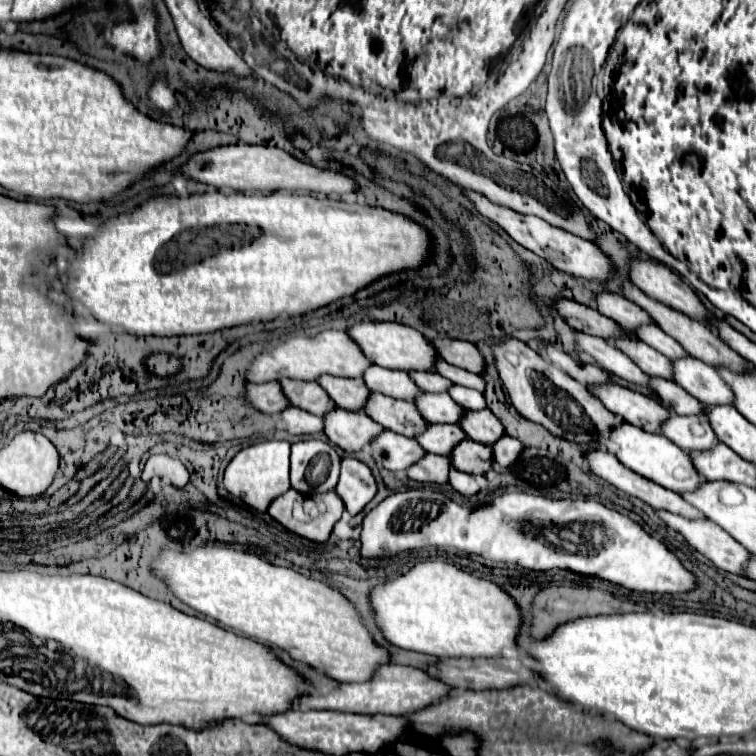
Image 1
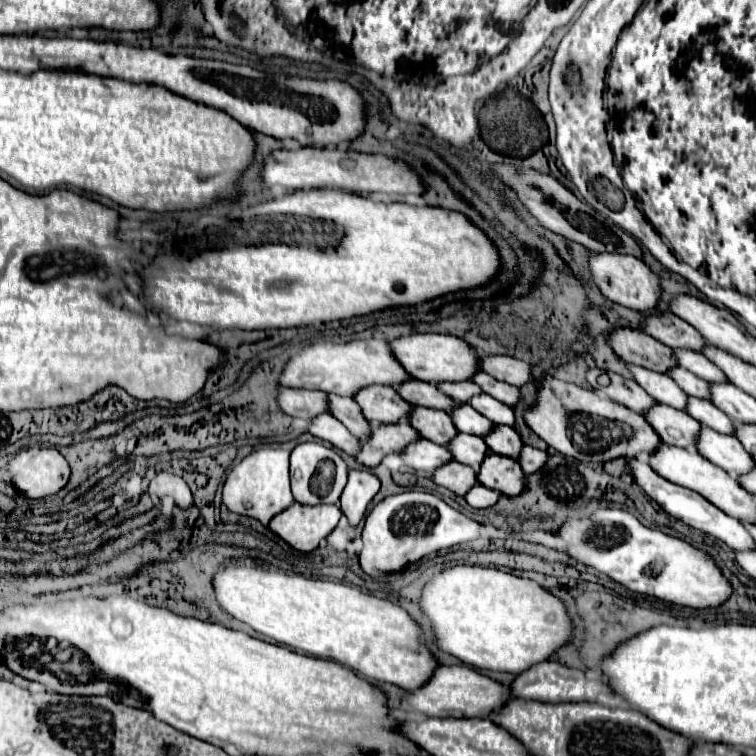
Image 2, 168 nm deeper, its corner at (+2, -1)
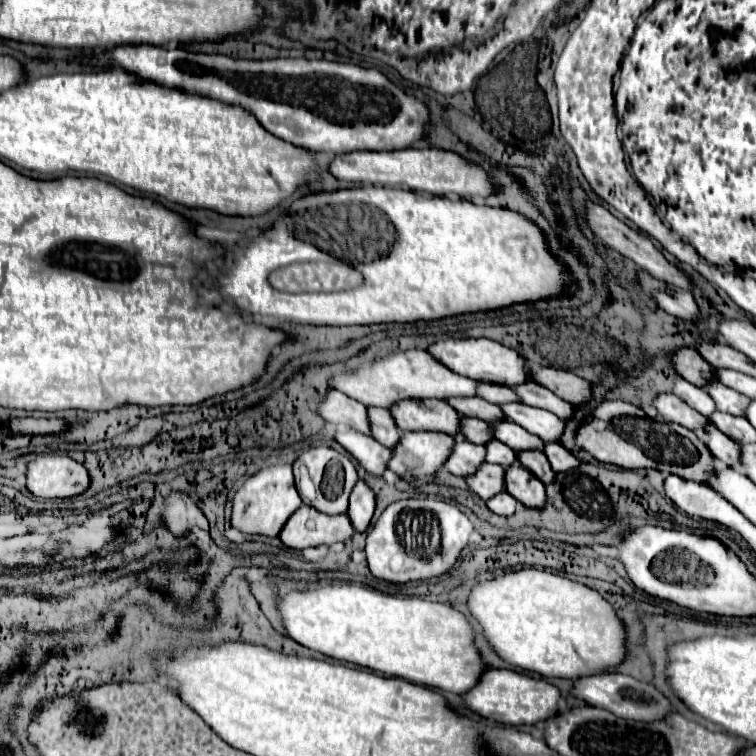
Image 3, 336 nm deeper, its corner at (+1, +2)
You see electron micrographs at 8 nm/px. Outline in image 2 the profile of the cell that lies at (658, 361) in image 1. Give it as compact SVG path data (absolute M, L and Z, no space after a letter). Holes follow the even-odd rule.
M681 367L669 369L667 375L669 375L687 395L695 395L695 397L709 399L709 397L707 397L707 381L705 381L705 379L699 379L697 375L693 375L693 373L689 373L687 369L681 369Z

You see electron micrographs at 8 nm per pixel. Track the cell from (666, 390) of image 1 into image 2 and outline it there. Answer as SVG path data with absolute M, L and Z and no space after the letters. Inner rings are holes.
M687 397L685 413L719 433L731 433L731 429L733 429L733 421L723 411L719 411L715 405L711 405L711 401Z

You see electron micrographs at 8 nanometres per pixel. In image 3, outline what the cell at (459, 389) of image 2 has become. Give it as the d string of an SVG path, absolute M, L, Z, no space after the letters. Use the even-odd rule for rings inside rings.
M480 384L480 396L482 396L484 400L492 402L492 404L522 402L520 396L518 396L514 390L506 388L506 386L496 386L496 384L492 384L492 386L484 386L484 384Z

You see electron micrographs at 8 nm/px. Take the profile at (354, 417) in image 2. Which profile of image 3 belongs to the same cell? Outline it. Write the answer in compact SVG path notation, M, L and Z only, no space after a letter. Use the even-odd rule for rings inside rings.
M368 408L368 414L370 414L370 422L372 422L372 436L380 444L394 448L400 442L400 432L398 432L398 426L396 426L390 410Z

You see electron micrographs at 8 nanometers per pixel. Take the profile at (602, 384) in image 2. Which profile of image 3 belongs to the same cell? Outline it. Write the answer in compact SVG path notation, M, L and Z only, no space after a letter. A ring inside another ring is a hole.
M660 394L660 396L656 398L656 410L658 410L662 416L670 418L672 422L682 424L682 426L686 426L686 428L692 428L694 432L702 432L704 424L712 424L710 418L698 414L696 410L692 410L684 400L676 398L674 394Z

